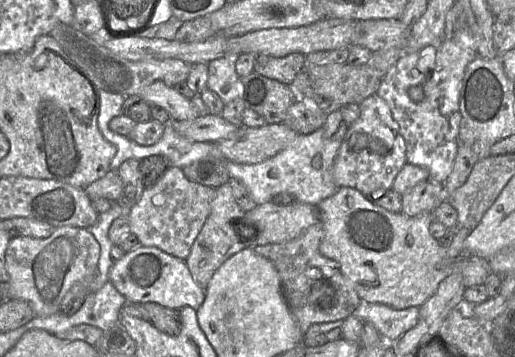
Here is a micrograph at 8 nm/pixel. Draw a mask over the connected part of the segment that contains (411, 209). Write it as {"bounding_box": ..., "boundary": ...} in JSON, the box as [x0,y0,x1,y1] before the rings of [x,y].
{"bounding_box":[401,179,446,217],"boundary":[[[429,179],[418,183],[401,195],[402,213],[415,217],[421,213],[432,213],[442,202],[446,201],[442,184]]]}

